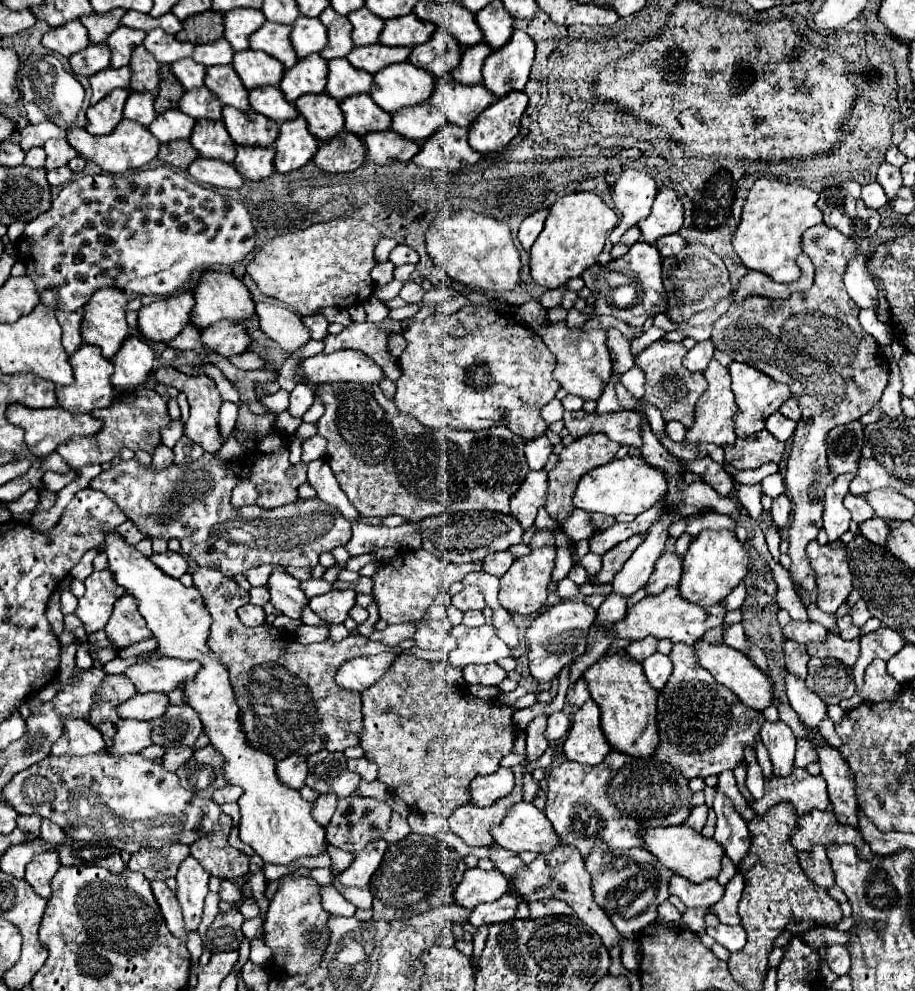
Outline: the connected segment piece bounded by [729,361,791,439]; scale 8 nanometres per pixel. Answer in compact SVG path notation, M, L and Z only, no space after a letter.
M733 361L729 365L729 373L731 373L731 379L733 379L731 387L733 387L733 393L735 393L737 407L739 407L739 413L733 417L733 421L735 421L735 435L739 439L747 439L749 435L759 433L761 429L765 429L767 415L771 415L771 411L777 411L779 405L791 397L789 395L789 387L769 379L769 375L757 371L755 367L749 367L747 363Z

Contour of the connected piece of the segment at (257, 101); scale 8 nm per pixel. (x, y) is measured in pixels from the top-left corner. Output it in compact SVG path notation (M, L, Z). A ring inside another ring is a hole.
M257 87L253 91L249 91L249 103L251 107L269 117L269 119L275 119L277 123L283 123L283 121L289 121L289 119L295 119L299 113L295 109L295 105L291 105L279 87Z

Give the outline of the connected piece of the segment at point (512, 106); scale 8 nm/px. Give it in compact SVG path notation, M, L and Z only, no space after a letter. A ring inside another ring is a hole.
M511 91L495 99L469 127L469 145L483 155L503 151L519 133L519 121L525 107L527 95L523 91Z

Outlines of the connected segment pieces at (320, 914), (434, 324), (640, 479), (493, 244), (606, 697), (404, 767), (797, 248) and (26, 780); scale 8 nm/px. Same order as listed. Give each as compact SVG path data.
M283 875L279 879L279 889L275 891L269 911L267 911L267 921L265 921L265 943L273 949L273 969L277 975L297 975L305 971L313 971L317 967L317 959L325 953L325 947L329 943L329 931L325 927L329 919L329 913L321 907L321 895L319 895L319 885L311 877L291 877Z
M465 305L457 313L453 313L453 315L435 313L435 315L427 317L427 319L423 319L423 321L411 323L407 327L407 331L403 331L403 337L407 339L407 347L405 347L403 355L399 357L401 377L397 379L397 393L395 393L395 405L403 413L415 417L425 427L431 427L431 429L445 429L445 427L449 427L449 429L457 429L457 431L481 431L481 429L505 425L509 431L513 431L515 435L523 437L523 439L535 439L535 437L541 437L547 431L547 423L541 417L541 407L555 397L555 393L561 389L561 385L553 379L553 367L555 367L553 353L545 347L545 343L541 343L541 337L537 333L533 333L531 329L527 329L525 325L521 325L517 321L507 321L507 315L495 311L495 309L487 307L487 305Z
M623 457L613 459L607 465L601 465L589 473L585 473L577 485L573 495L573 507L583 509L587 513L603 513L603 515L639 515L651 509L657 501L663 499L667 491L667 483L663 473L657 473L639 457Z
M461 209L445 219L437 219L425 233L425 245L429 257L439 269L473 291L503 293L511 291L519 283L521 261L519 251L513 245L511 231L505 223L489 215Z
M625 651L615 653L613 657L601 657L591 665L583 679L589 685L591 697L599 703L601 709L601 731L611 745L611 749L631 755L631 757L653 757L659 745L657 733L657 691L647 683L641 663L629 659Z
M407 653L395 657L389 671L361 693L361 701L363 729L359 731L359 745L365 751L365 759L379 765L379 781L385 783L391 793L423 813L429 811L445 819L453 815L457 807L469 803L467 787L473 778L493 774L499 769L501 759L513 749L515 725L511 707L483 701L463 689L445 685L429 661Z
M757 179L743 203L741 221L733 235L733 249L747 269L767 273L775 281L797 281L801 271L795 263L801 253L801 235L813 225L823 223L821 211L815 207L819 195L807 187L793 183L779 183L775 179Z
M95 753L85 757L69 757L69 755L49 755L41 763L41 777L29 775L21 777L17 773L3 789L5 801L21 815L37 813L53 823L57 823L67 837L75 841L109 841L119 851L135 853L139 847L169 847L173 843L193 845L197 839L207 835L215 821L221 815L221 807L213 799L201 799L195 793L185 791L179 785L179 779L175 773L165 771L161 765L155 765L151 759L145 759L141 755L107 755L107 753Z

